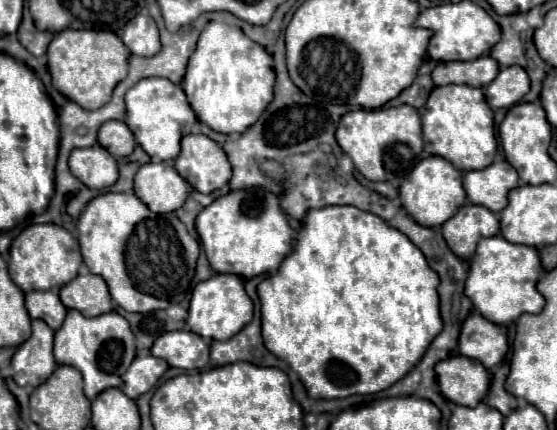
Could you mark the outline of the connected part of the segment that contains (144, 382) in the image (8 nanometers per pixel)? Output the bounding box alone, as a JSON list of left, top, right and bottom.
[122,354,168,400]

